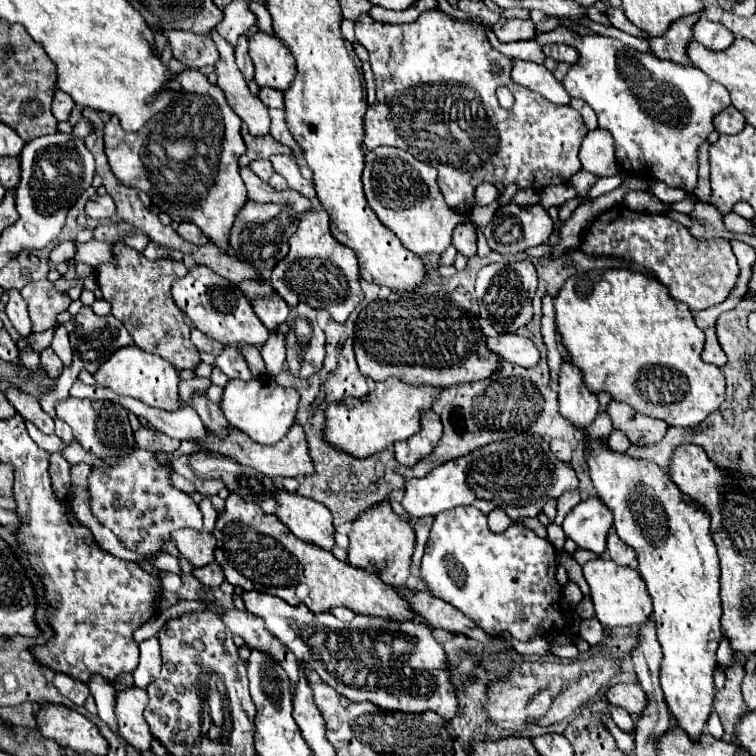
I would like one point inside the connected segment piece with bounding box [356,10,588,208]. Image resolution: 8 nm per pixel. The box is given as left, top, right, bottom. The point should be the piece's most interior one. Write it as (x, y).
(433, 72)

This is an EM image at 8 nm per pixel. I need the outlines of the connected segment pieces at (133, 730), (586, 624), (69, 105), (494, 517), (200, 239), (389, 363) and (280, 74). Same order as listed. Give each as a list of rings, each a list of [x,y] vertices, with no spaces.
[[[130,688],[130,690],[118,692],[116,696],[118,736],[140,752],[150,750],[150,744],[154,740],[148,730],[148,722],[142,716],[146,702],[148,702],[148,696],[140,688]]]
[[[596,618],[582,620],[582,624],[580,624],[580,636],[582,636],[590,646],[596,646],[596,644],[604,638],[602,624],[600,624]]]
[[[56,90],[54,102],[52,102],[52,114],[54,114],[54,118],[56,120],[68,120],[72,108],[74,108],[74,100],[66,92]]]
[[[492,510],[492,512],[488,514],[488,524],[490,524],[490,530],[502,532],[502,530],[506,530],[508,526],[512,526],[514,522],[506,516],[504,510]]]
[[[182,222],[182,224],[178,226],[178,234],[180,234],[186,242],[192,242],[192,244],[196,244],[196,246],[204,246],[204,244],[208,242],[206,236],[200,232],[200,228],[194,226],[192,222]]]
[[[422,286],[414,292],[390,292],[386,298],[370,302],[358,316],[354,326],[354,352],[358,368],[374,382],[390,376],[414,386],[454,386],[462,382],[476,382],[488,378],[498,368],[498,356],[486,348],[478,320],[468,310],[460,308],[442,292],[430,292]]]
[[[254,32],[250,36],[250,58],[254,60],[254,80],[258,86],[268,86],[274,90],[288,90],[296,70],[290,50],[264,32]]]

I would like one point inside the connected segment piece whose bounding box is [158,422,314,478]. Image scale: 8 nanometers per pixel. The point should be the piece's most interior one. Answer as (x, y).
(290, 457)

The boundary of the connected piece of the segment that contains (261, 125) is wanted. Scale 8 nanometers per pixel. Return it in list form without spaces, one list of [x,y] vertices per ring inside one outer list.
[[[212,30],[210,36],[214,38],[220,52],[220,60],[216,62],[216,74],[218,74],[218,86],[224,90],[228,104],[242,118],[242,122],[248,124],[250,134],[266,136],[270,132],[268,108],[248,90],[248,84],[236,66],[234,48],[224,38],[220,38],[216,30]]]

